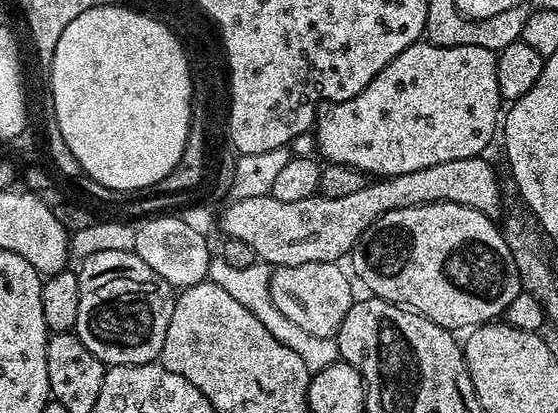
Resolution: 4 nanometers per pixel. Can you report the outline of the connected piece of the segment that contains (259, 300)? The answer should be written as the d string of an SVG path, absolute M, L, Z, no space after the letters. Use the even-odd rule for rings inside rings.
M214 257L210 260L208 279L209 282L220 285L220 289L228 289L228 293L232 293L232 297L236 297L236 301L240 301L244 309L251 311L260 321L260 325L264 325L264 329L268 329L268 333L272 333L272 337L280 341L280 345L288 345L292 353L298 354L304 360L304 365L308 365L311 373L328 369L328 365L339 362L337 338L316 337L316 333L300 329L300 325L288 321L288 317L284 317L284 313L276 309L270 292L270 272L271 268L261 261L248 265L248 269L236 269L236 265L228 265L228 261Z

